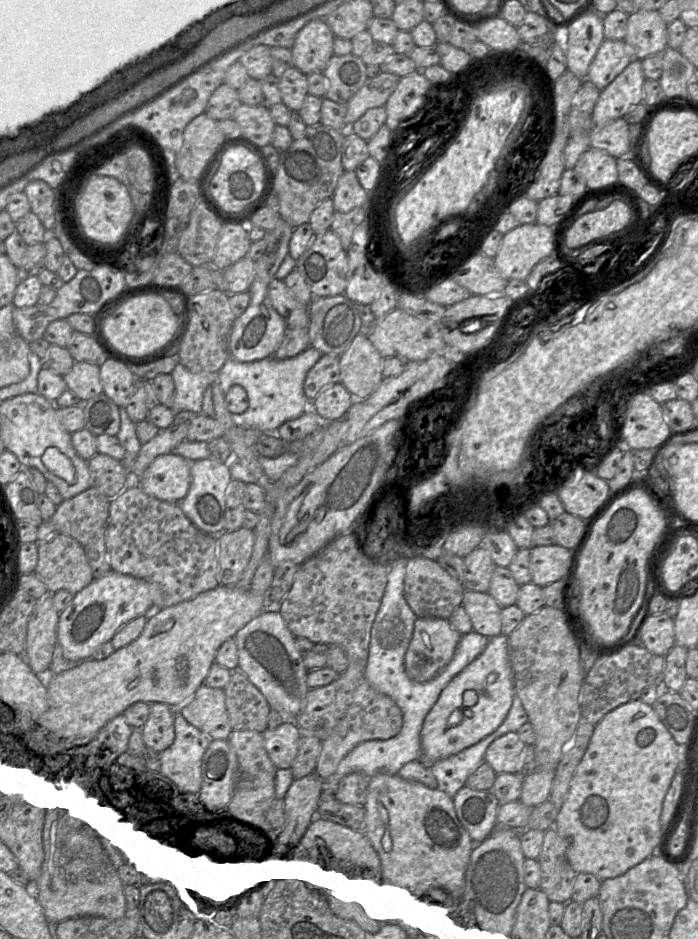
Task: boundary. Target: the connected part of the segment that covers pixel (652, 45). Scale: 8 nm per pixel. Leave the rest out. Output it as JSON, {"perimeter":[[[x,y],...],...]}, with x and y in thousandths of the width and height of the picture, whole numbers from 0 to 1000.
{"perimeter":[[[910,11],[903,14],[894,43],[903,49],[907,61],[920,64],[936,58],[948,58],[957,51],[956,29],[943,12]]]}

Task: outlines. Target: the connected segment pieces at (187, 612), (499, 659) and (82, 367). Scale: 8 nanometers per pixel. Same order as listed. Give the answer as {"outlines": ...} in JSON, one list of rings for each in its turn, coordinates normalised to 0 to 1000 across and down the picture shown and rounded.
{"outlines":[[[[312,623],[311,625],[297,628],[284,633],[281,636],[261,640],[255,643],[245,644],[236,647],[221,647],[213,654],[212,661],[196,681],[189,683],[186,686],[166,691],[159,698],[146,703],[138,703],[128,701],[110,706],[103,711],[90,715],[82,719],[73,717],[69,712],[63,717],[52,717],[62,721],[66,726],[66,732],[69,736],[69,755],[62,759],[62,761],[54,766],[52,772],[37,782],[34,782],[29,787],[30,791],[37,800],[37,817],[46,821],[62,819],[67,817],[70,813],[77,810],[83,805],[87,804],[102,804],[109,798],[126,792],[140,780],[155,770],[159,766],[170,760],[175,760],[186,751],[193,748],[205,747],[211,749],[238,749],[246,754],[251,754],[251,761],[255,754],[269,747],[279,736],[292,727],[292,724],[299,716],[302,708],[308,705],[308,698],[317,686],[325,681],[335,678],[341,671],[344,671],[350,666],[352,666],[362,658],[370,656],[384,646],[383,632],[378,634],[362,633],[357,627],[344,627],[338,624],[322,624]]],[[[715,675],[703,678],[693,693],[638,731],[628,745],[610,761],[602,782],[605,804],[600,809],[610,816],[619,816],[625,810],[656,803],[705,782],[723,767],[736,740],[728,678]]],[[[112,384],[92,400],[95,413],[123,427],[148,417],[143,391],[138,386]]]]}

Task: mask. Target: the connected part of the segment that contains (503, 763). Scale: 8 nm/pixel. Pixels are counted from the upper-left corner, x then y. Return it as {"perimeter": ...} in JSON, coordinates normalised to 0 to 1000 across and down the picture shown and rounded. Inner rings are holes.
{"perimeter":[[[728,780],[699,796],[695,804],[708,821],[715,823],[744,823],[751,817],[756,793],[752,792],[741,780]]]}

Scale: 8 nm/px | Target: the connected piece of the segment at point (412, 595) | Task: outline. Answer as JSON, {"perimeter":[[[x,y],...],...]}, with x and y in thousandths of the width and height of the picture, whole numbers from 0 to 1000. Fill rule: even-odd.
{"perimeter":[[[587,593],[579,617],[579,635],[597,658],[643,659],[649,651],[662,643],[666,626],[648,614],[625,596]]]}

